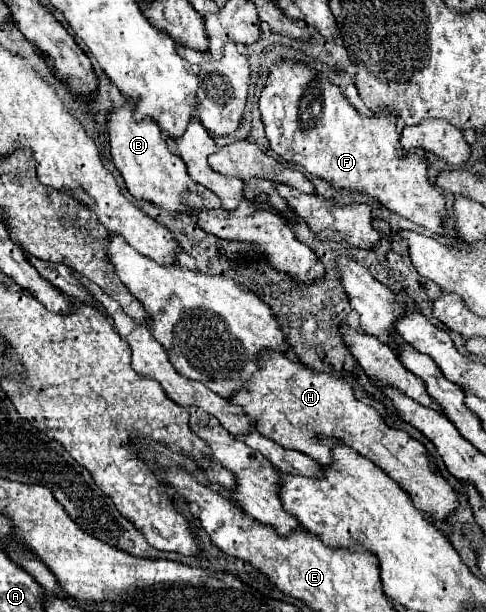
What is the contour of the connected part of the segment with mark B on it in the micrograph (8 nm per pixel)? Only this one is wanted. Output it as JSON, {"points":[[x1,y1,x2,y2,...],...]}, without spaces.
{"points":[[125,99,121,107,113,107,107,115,107,131,109,131,109,143,111,143,111,157,119,173,123,175,123,181,129,189,129,193,135,199,151,201,167,211,181,211,181,213,193,213,199,209,215,209,221,207,221,201,217,195,213,195,207,187,195,183,185,163,173,155,163,141,161,129,145,117,143,121,137,121,133,117,135,101]]}

